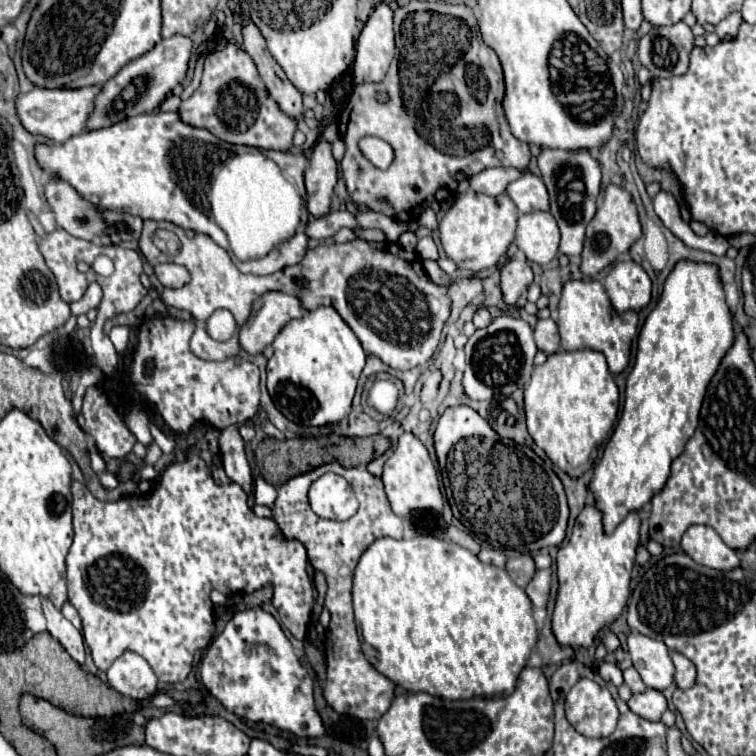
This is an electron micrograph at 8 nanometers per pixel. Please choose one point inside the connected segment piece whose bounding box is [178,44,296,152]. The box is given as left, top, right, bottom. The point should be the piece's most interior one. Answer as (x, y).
(231, 102)

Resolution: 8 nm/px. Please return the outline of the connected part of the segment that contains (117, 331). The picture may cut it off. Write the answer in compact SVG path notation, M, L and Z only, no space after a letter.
M116 326L109 333L109 338L119 354L127 350L129 333L130 330L126 326Z

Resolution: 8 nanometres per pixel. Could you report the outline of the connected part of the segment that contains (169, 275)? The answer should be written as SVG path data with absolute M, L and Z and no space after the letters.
M158 264L154 266L154 272L162 282L162 286L168 286L168 288L180 288L190 280L190 272L180 264Z

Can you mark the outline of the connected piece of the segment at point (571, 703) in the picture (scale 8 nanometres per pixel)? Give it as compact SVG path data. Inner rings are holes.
M580 680L572 686L572 690L566 694L566 718L568 722L584 736L588 738L606 738L616 730L618 724L618 708L614 698L610 696L608 688L600 688L592 680Z

